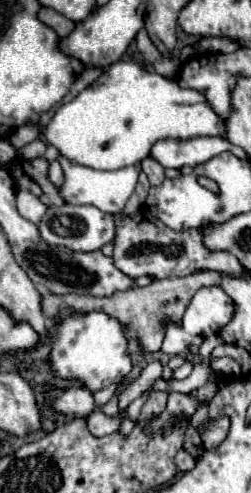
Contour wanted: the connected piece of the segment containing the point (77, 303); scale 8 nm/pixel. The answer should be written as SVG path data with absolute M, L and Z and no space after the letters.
M197 272L191 276L183 276L183 278L167 278L167 280L153 280L149 286L145 288L129 288L123 292L115 292L113 296L79 296L79 294L63 294L63 296L55 296L55 294L45 294L41 298L41 308L43 308L43 316L47 320L47 326L53 328L53 324L59 320L57 312L61 306L71 306L75 310L81 312L91 312L91 310L103 310L109 316L115 316L123 328L129 340L141 338L143 350L145 352L159 352L161 350L161 342L163 342L163 328L161 328L161 320L163 318L171 318L179 324L179 318L183 316L191 296L203 288L203 286L215 286L219 284L223 276L219 276L219 272Z

